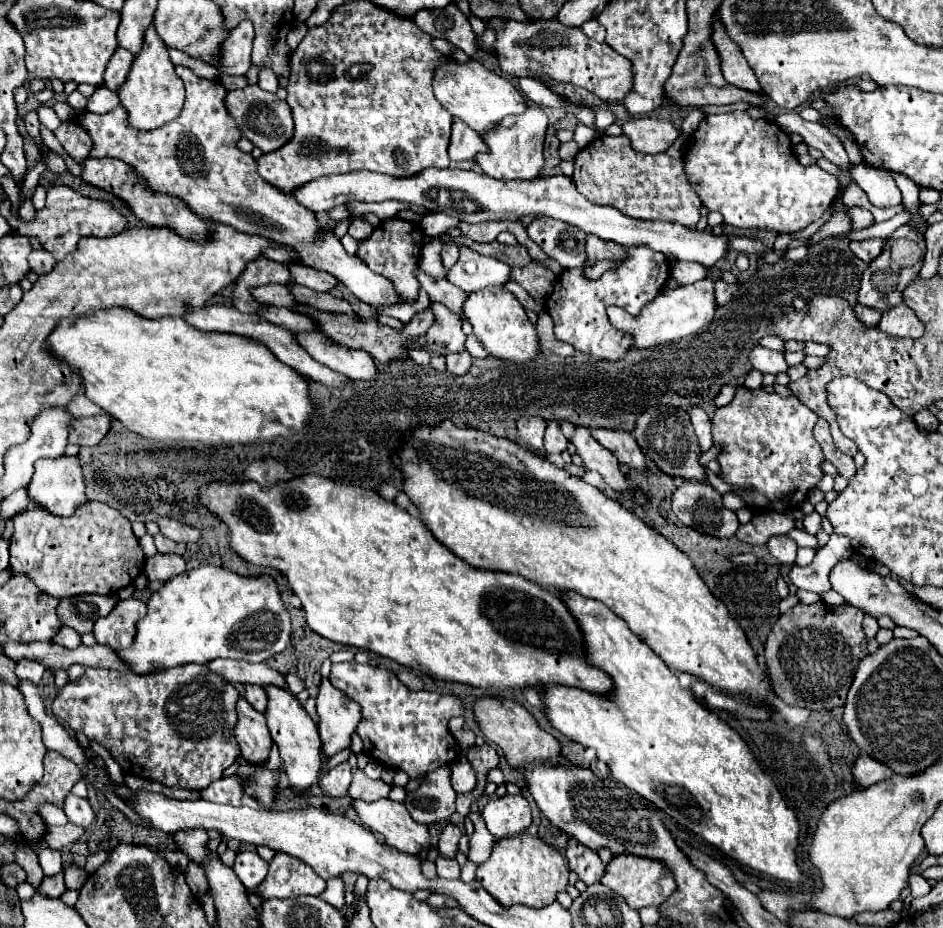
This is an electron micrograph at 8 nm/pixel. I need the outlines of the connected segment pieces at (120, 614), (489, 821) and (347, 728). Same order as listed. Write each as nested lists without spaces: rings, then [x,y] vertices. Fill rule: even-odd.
[[[124,599],[120,601],[120,605],[116,605],[116,609],[106,615],[104,619],[98,619],[94,623],[94,637],[100,645],[108,645],[112,649],[122,649],[122,647],[128,647],[132,645],[132,637],[136,633],[136,621],[142,617],[142,613],[146,613],[146,605],[140,601],[140,599]]]
[[[518,793],[488,801],[488,805],[482,809],[482,817],[486,821],[488,831],[494,837],[502,839],[526,831],[532,823],[532,809],[526,797]]]
[[[322,679],[316,709],[320,715],[318,731],[324,755],[334,755],[346,749],[350,745],[350,735],[362,719],[360,705],[336,689],[328,679]]]

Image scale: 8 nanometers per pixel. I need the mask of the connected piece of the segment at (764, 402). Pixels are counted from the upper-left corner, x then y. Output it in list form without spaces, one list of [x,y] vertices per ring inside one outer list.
[[[738,387],[734,401],[726,407],[718,407],[712,419],[714,443],[724,447],[724,453],[718,457],[718,463],[722,465],[722,479],[736,487],[736,493],[742,495],[742,499],[748,503],[750,509],[776,511],[776,513],[782,513],[786,509],[796,509],[806,499],[808,491],[814,489],[820,477],[824,475],[820,469],[820,461],[824,459],[824,455],[812,435],[816,421],[818,415],[812,413],[806,405],[800,405],[800,401],[794,395],[780,397],[764,389],[752,391],[746,387]]]

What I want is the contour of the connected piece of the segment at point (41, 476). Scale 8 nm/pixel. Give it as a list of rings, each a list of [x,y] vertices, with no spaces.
[[[60,457],[60,459],[40,459],[34,465],[32,481],[26,487],[28,499],[34,501],[38,507],[50,511],[52,515],[60,517],[72,517],[80,505],[88,501],[86,487],[82,479],[82,469],[78,457]]]

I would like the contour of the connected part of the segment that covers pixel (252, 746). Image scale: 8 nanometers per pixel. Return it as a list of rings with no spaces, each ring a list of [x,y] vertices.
[[[242,697],[238,701],[238,725],[236,725],[236,741],[242,751],[242,759],[252,765],[268,763],[272,737],[266,725],[266,717],[252,709],[248,701]]]

